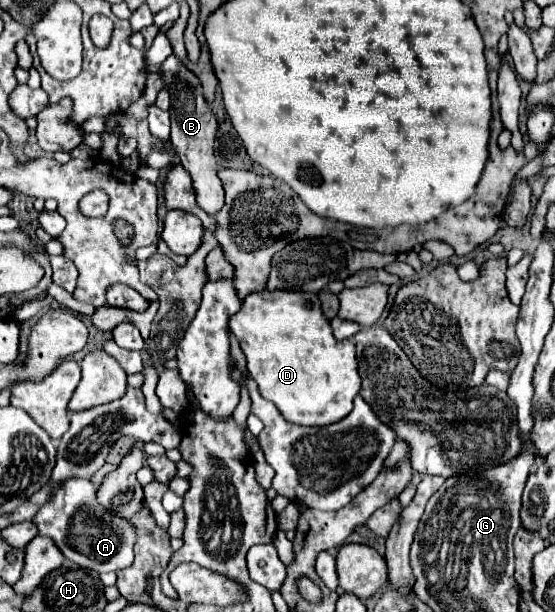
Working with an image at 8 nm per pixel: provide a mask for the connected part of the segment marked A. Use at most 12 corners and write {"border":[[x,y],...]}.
{"border":[[65,481],[33,523],[69,561],[133,561],[129,521],[103,511],[91,481]]}

